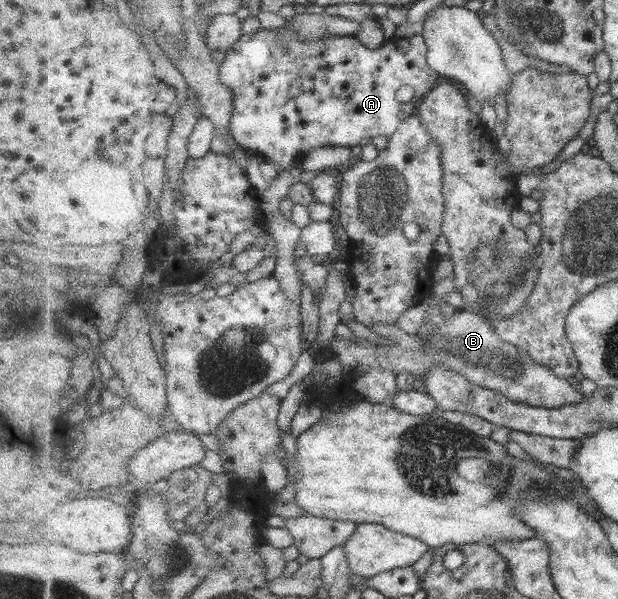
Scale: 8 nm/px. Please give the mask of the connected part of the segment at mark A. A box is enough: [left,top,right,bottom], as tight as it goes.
[220,28,441,172]

